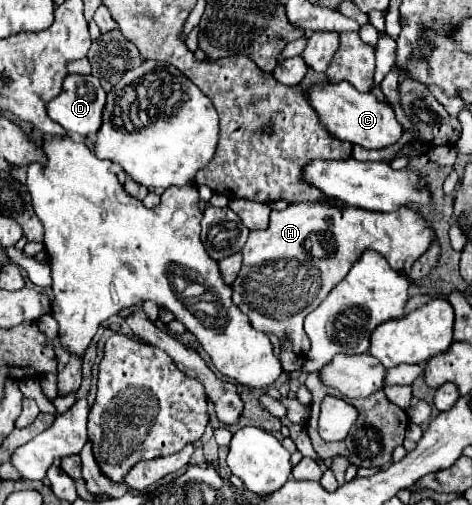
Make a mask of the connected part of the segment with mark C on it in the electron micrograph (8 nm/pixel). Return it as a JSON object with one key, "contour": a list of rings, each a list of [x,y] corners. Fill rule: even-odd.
{"contour":[[[346,81],[342,83],[324,83],[324,87],[316,85],[308,93],[310,105],[320,113],[320,121],[328,127],[328,131],[352,145],[360,145],[364,149],[386,149],[398,143],[402,137],[402,125],[398,125],[394,111],[388,103],[380,103],[372,93],[360,93]]]}

